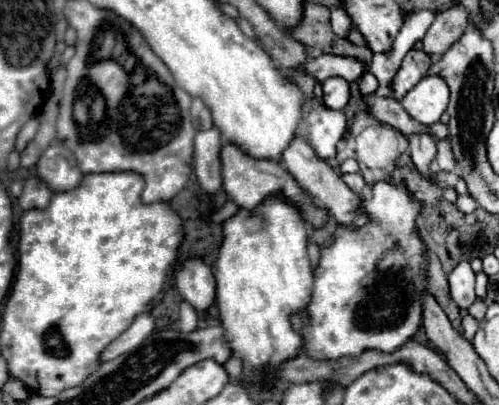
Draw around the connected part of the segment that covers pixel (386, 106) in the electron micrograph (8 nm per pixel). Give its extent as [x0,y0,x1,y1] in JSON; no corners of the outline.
[363,94,431,138]

